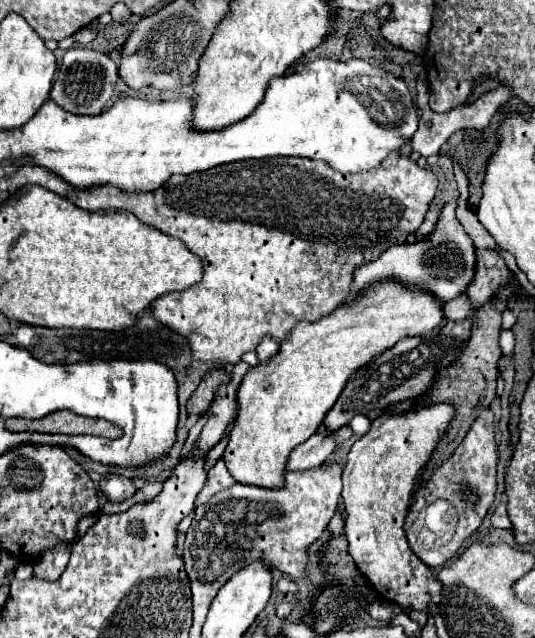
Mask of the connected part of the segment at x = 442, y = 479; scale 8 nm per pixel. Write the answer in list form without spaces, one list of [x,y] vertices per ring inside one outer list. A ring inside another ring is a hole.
[[[483,411],[477,417],[477,421],[471,425],[471,429],[467,431],[467,435],[461,441],[461,445],[455,449],[455,453],[431,475],[431,479],[427,481],[427,485],[423,485],[423,487],[419,487],[415,491],[415,503],[409,509],[409,515],[407,515],[407,521],[405,521],[403,529],[407,533],[411,551],[425,565],[429,565],[433,569],[445,565],[457,553],[457,549],[461,547],[461,543],[481,525],[487,509],[491,507],[491,503],[495,499],[495,487],[497,487],[497,483],[495,483],[495,471],[497,471],[497,461],[499,461],[499,453],[497,453],[497,445],[495,445],[495,415],[493,415],[493,411]],[[437,499],[447,499],[457,509],[457,515],[459,515],[457,531],[453,535],[451,543],[447,543],[443,547],[437,547],[437,549],[423,549],[423,547],[419,547],[417,535],[411,529],[411,525],[417,519],[419,511],[425,509],[429,503],[433,503]]]

